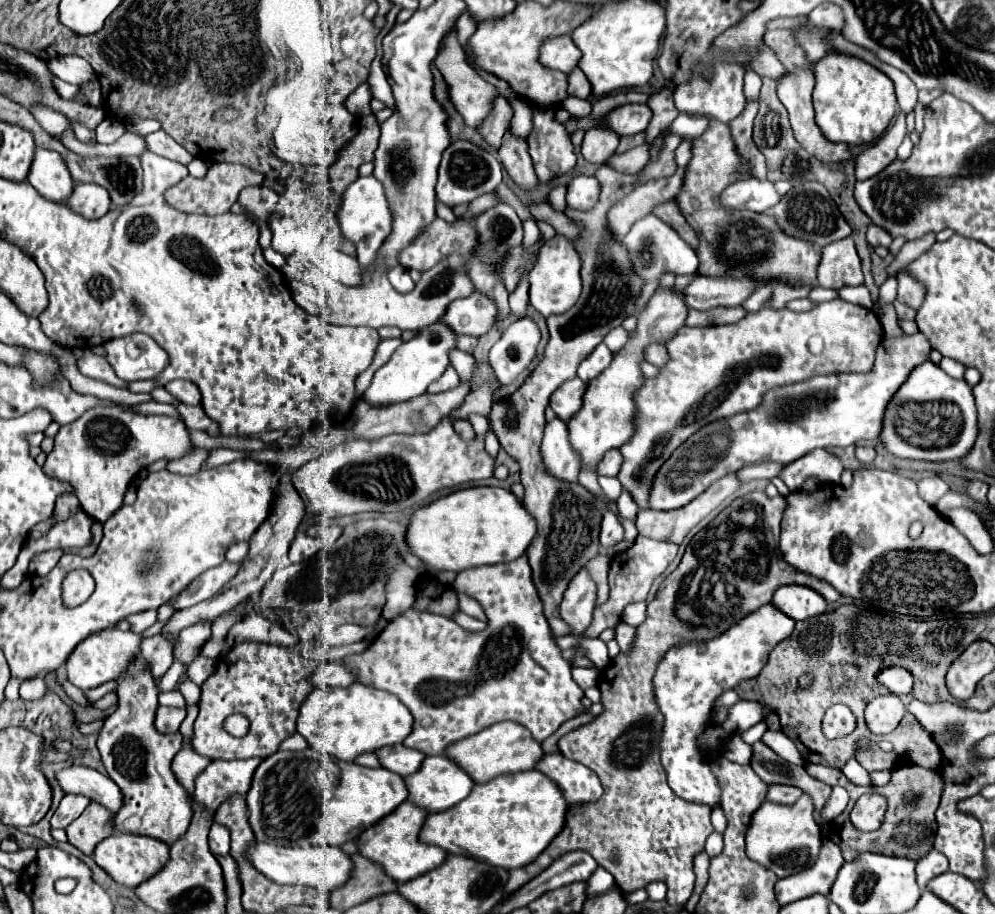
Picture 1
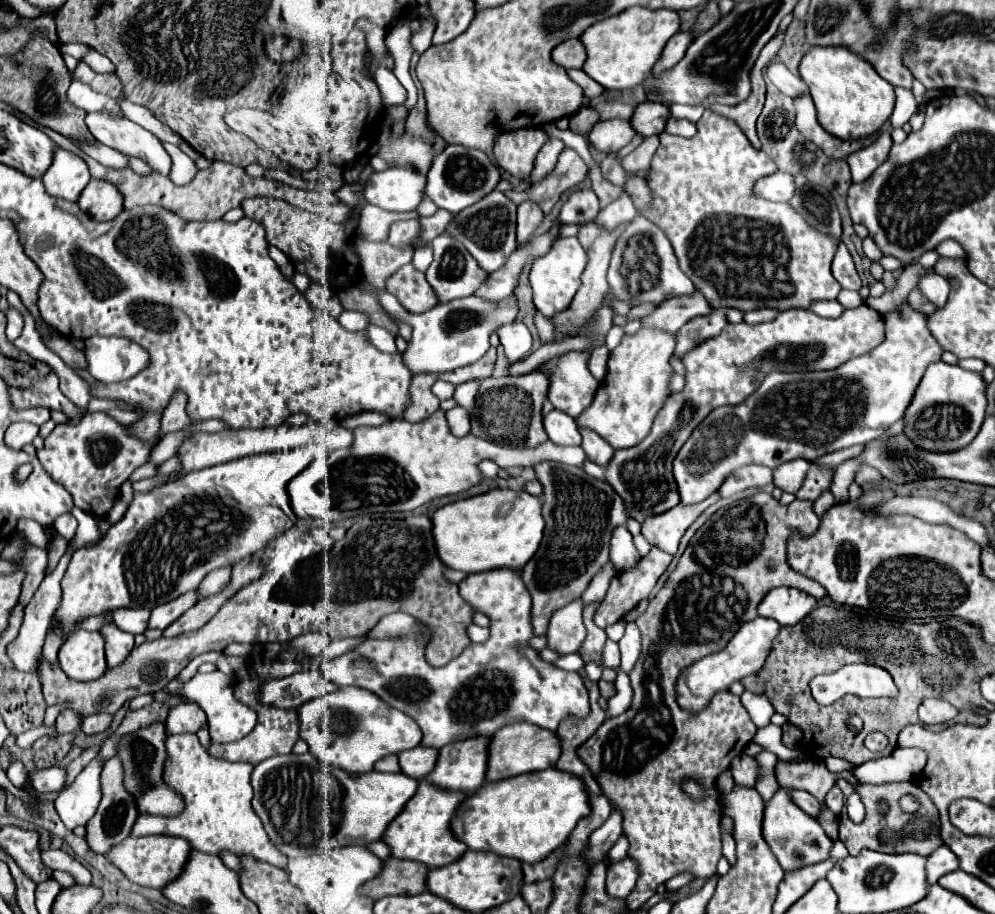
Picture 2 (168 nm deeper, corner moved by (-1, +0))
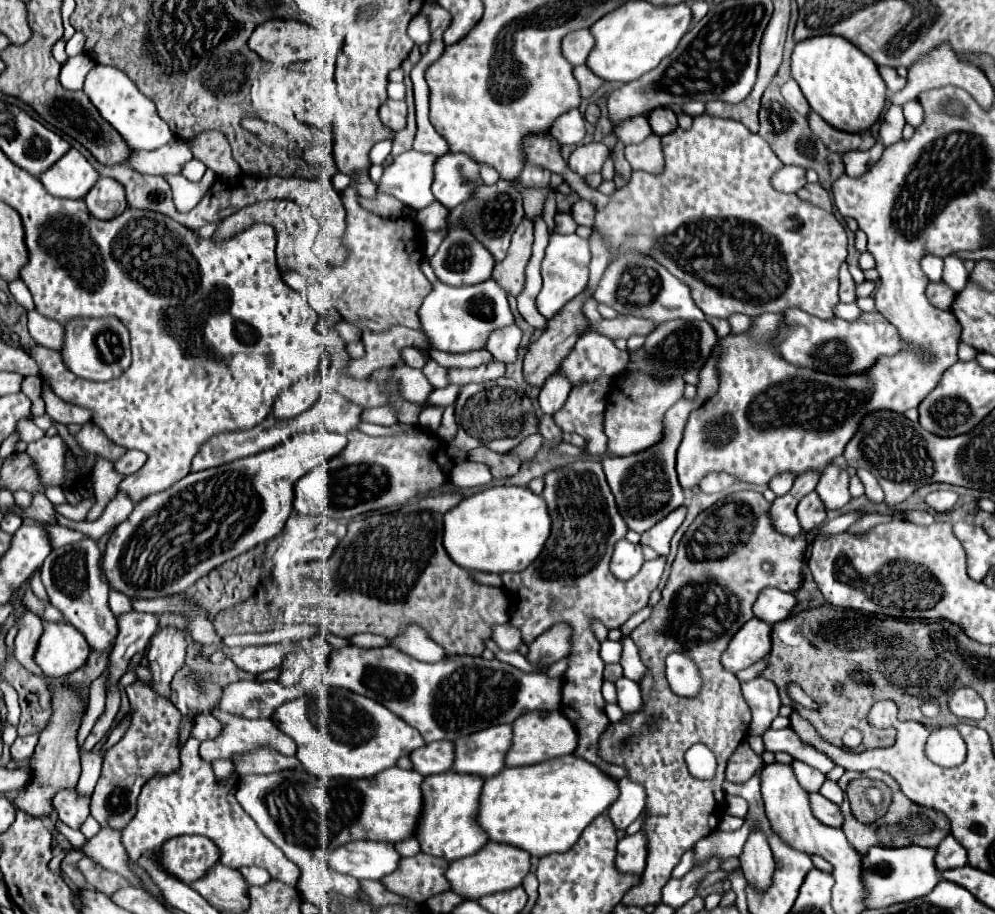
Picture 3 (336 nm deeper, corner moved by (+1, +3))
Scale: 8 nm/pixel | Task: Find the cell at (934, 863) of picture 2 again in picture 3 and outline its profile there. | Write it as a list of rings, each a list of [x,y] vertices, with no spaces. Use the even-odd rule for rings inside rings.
[[[948,835],[936,849],[936,867],[940,871],[946,871],[946,869],[962,867],[966,863],[968,863],[966,849],[952,835]]]

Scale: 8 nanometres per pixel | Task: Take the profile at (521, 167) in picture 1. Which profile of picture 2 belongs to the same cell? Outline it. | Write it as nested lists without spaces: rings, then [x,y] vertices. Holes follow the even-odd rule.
[[[528,200],[518,204],[518,242],[526,240],[538,228],[542,218],[544,214],[540,212],[538,204],[532,204]]]

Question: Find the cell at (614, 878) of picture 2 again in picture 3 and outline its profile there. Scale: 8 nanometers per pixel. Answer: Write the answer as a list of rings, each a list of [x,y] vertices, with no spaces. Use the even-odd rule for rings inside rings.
[[[638,831],[634,835],[626,835],[618,841],[618,855],[616,855],[616,867],[622,873],[634,873],[642,875],[646,867],[646,855],[648,855],[648,839],[644,831]]]

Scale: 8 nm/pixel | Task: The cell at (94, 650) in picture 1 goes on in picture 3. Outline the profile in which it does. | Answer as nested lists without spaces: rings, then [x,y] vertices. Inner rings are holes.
[[[44,621],[42,627],[44,631],[38,641],[34,661],[46,677],[62,677],[86,663],[90,645],[78,629],[66,621]]]

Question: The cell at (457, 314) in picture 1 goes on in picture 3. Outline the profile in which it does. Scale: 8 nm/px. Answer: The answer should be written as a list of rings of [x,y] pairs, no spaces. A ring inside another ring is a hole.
[[[558,213],[556,215],[556,233],[564,233],[564,235],[568,235],[568,233],[574,233],[576,231],[576,221],[574,221],[574,217],[570,215],[570,213]]]

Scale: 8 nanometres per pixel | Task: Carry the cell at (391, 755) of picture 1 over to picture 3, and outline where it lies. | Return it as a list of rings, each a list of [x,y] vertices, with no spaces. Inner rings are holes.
[[[450,741],[428,743],[422,749],[410,753],[410,759],[414,763],[414,771],[422,773],[424,777],[434,773],[446,773],[454,765],[454,743]]]

